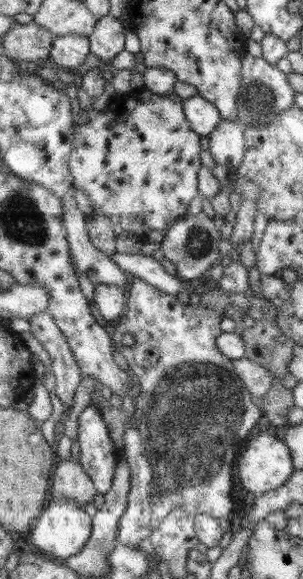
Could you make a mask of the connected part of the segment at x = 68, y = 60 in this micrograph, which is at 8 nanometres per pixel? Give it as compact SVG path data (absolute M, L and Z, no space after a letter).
M66 34L53 39L50 60L65 69L83 69L92 60L87 36Z

